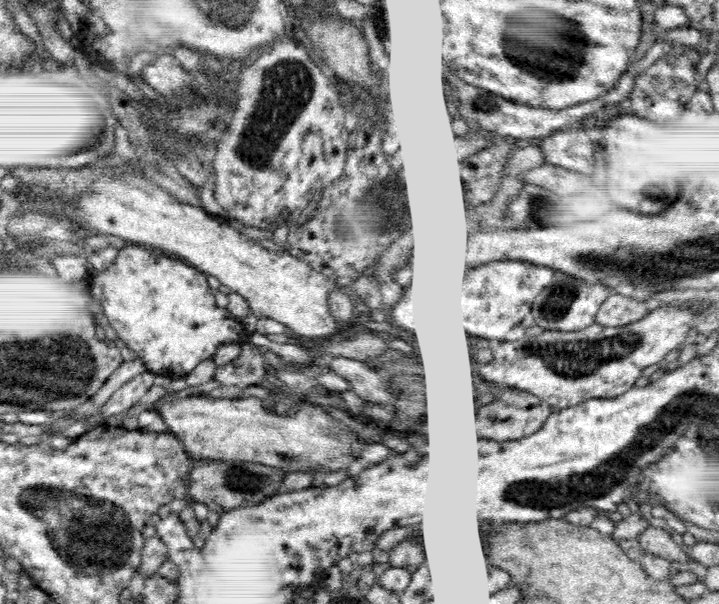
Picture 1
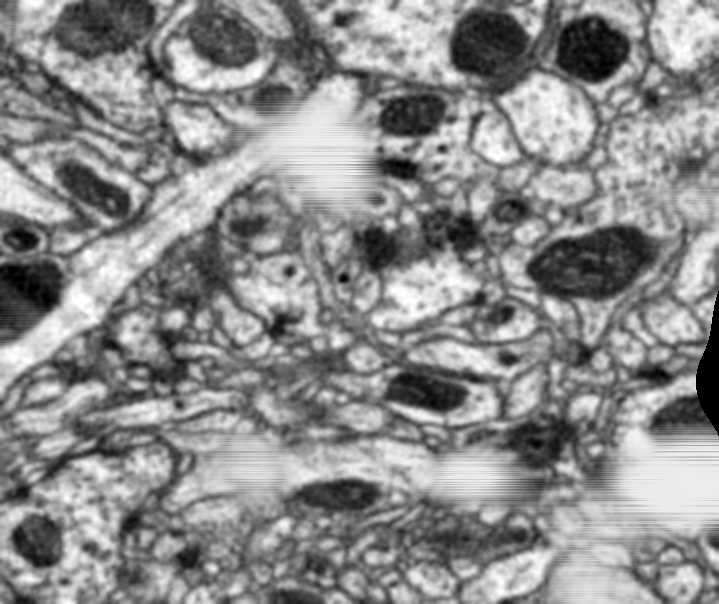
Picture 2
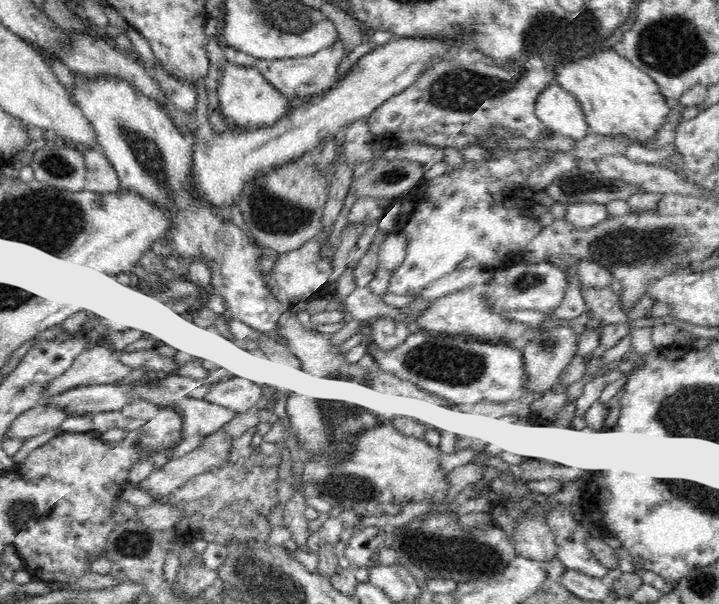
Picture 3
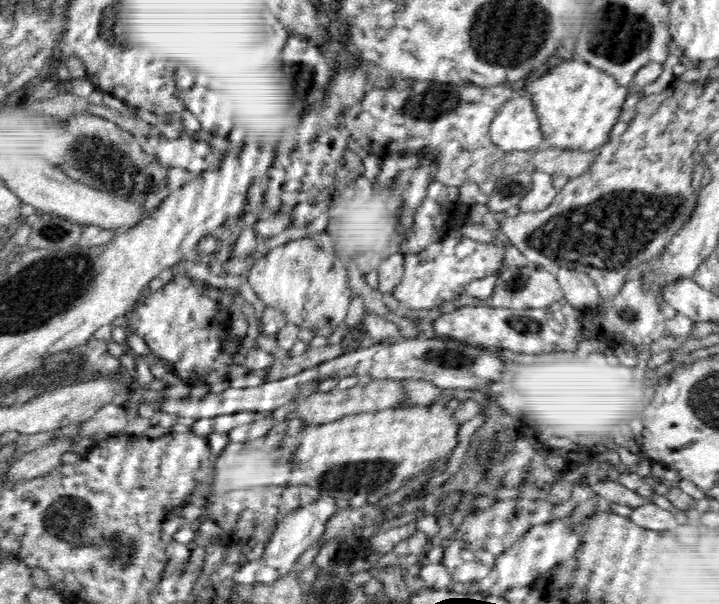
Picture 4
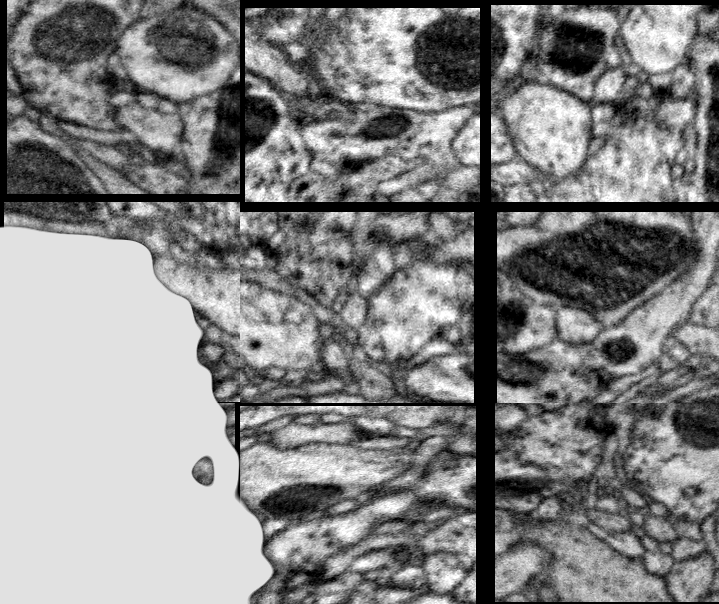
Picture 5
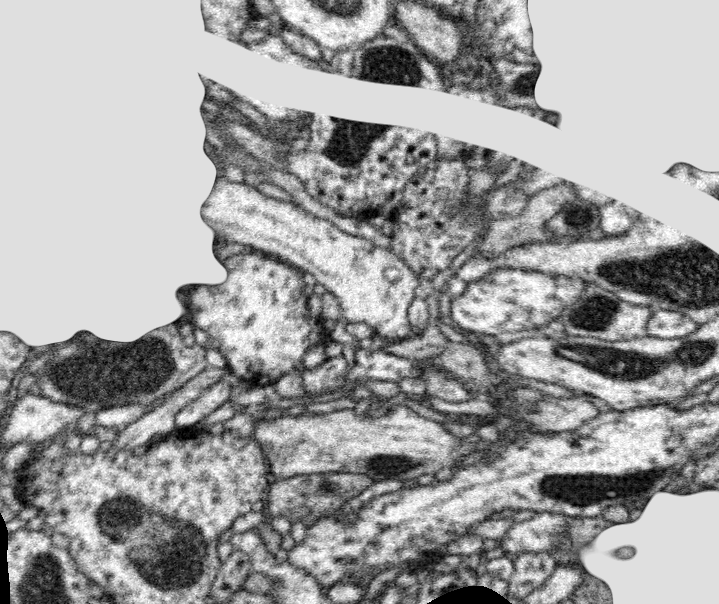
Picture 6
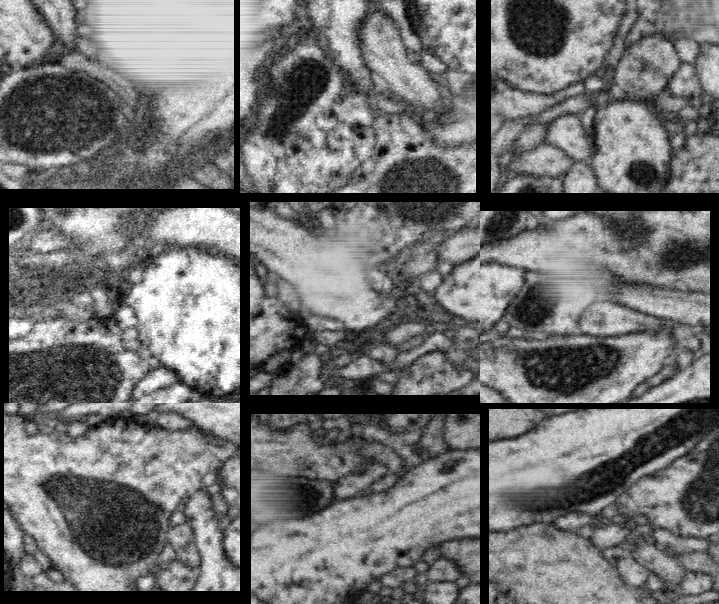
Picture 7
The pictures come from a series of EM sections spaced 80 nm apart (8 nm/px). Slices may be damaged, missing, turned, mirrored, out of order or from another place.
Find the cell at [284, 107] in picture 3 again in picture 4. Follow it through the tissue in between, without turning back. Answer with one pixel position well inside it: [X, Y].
[218, 112]

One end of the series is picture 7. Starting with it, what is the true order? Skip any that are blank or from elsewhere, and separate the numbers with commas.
7, 1, 6, 5, 4, 2, 3

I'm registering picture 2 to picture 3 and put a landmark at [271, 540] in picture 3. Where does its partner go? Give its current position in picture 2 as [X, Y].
[283, 557]

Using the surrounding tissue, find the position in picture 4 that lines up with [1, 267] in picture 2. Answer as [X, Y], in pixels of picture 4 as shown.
[39, 258]

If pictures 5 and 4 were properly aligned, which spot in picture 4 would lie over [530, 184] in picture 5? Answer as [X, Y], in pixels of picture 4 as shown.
[554, 170]

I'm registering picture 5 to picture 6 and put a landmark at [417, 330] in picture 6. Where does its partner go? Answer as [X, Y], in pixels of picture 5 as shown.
[334, 368]

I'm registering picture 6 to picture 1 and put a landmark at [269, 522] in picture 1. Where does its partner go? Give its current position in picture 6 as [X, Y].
[362, 519]

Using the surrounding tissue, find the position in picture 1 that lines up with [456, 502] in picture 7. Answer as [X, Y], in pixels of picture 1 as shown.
[417, 493]

